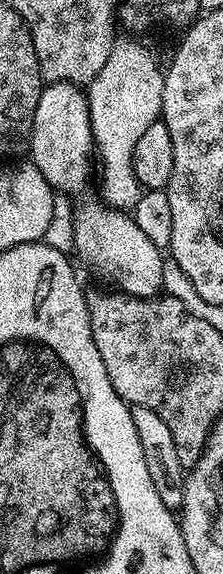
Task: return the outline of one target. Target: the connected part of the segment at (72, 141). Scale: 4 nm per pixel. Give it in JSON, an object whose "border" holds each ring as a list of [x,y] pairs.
{"border":[[[70,82],[43,85],[36,116],[32,116],[29,161],[44,174],[55,192],[82,194],[96,174],[95,145],[90,123],[90,100]]]}

